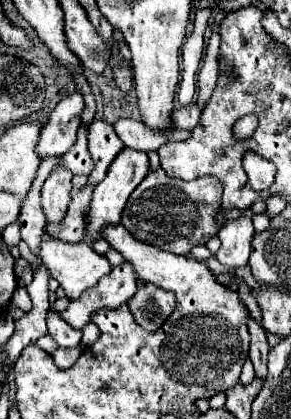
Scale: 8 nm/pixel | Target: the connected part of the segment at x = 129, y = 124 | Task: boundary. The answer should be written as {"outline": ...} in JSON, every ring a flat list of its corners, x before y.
{"outline":[[120,119,116,125,114,125,118,137,122,139,122,143,126,147,132,147,132,149,138,149,138,151,156,151,160,149,166,141,182,141,182,139,188,139,192,131,188,129,176,129,176,131,168,131,168,133,158,133,158,131,152,131,148,129,144,123,136,121,136,119]]}

